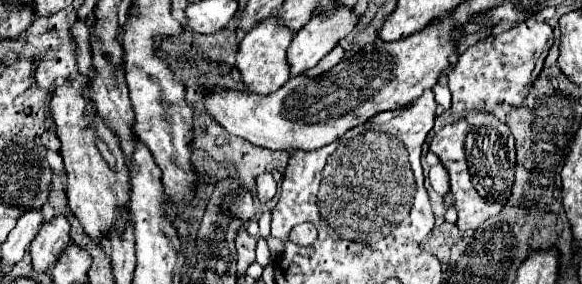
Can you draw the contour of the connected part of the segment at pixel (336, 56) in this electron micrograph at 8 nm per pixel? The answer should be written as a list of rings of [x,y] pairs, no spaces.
[[[337,45],[333,51],[329,51],[319,63],[317,63],[317,67],[315,69],[311,69],[311,71],[307,71],[307,75],[313,75],[313,77],[317,77],[317,75],[321,75],[321,73],[325,73],[325,71],[329,71],[331,67],[335,67],[341,59],[343,59],[343,47],[341,45]]]

